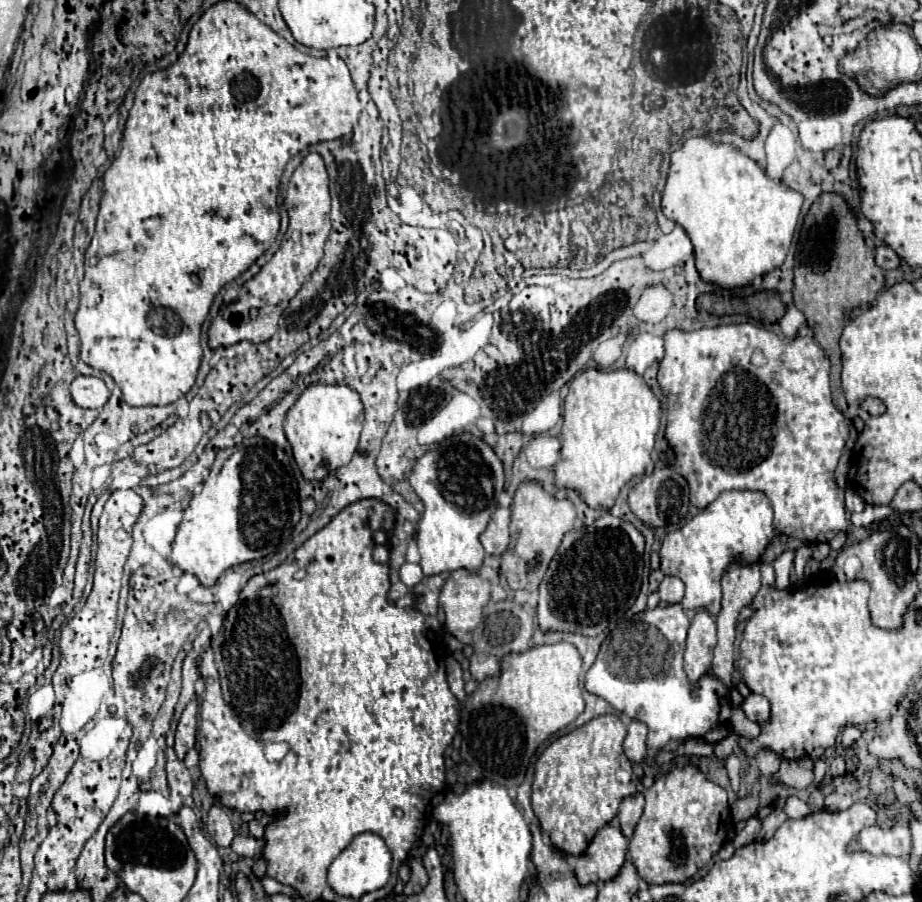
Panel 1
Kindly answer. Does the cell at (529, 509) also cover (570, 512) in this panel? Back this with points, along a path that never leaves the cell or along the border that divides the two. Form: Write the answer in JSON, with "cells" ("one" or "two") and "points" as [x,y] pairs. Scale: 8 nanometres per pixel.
{"cells":"one","points":[[545,517]]}

